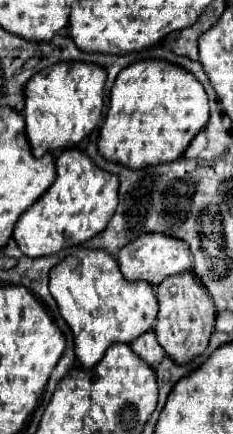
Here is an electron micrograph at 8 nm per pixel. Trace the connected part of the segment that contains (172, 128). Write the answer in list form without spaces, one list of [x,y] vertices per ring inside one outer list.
[[[142,59],[122,69],[110,91],[110,107],[100,129],[98,149],[110,161],[142,169],[178,159],[210,117],[202,83],[180,65]]]

